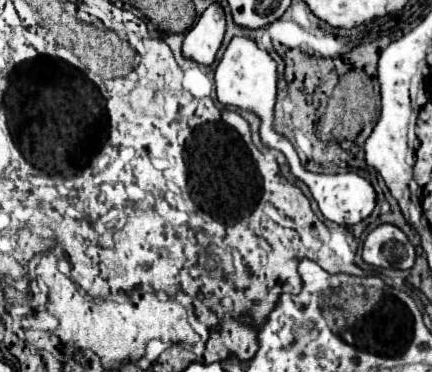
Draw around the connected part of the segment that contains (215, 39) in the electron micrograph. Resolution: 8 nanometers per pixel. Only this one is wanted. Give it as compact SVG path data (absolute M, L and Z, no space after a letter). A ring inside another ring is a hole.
M211 3L199 21L185 33L183 55L201 63L211 65L223 43L225 35L225 11L219 3Z

